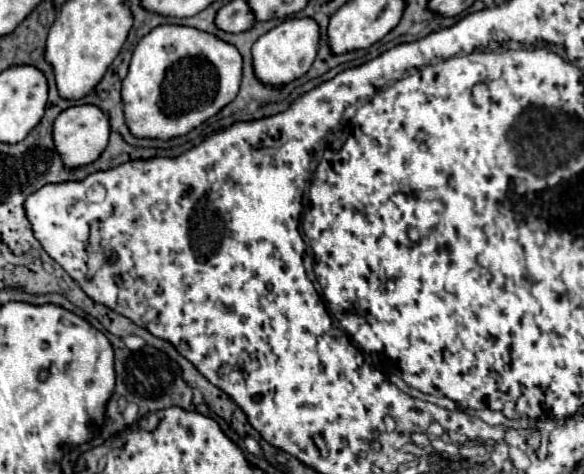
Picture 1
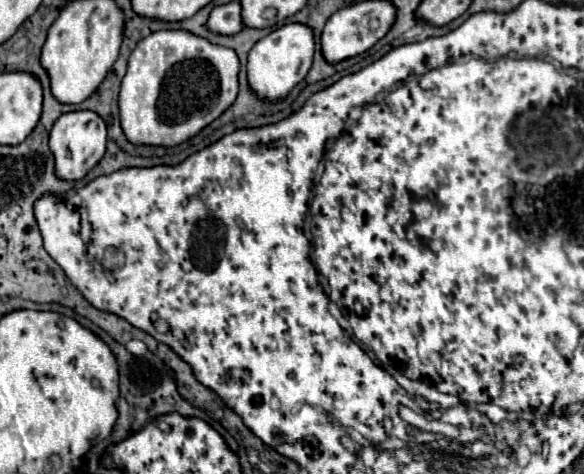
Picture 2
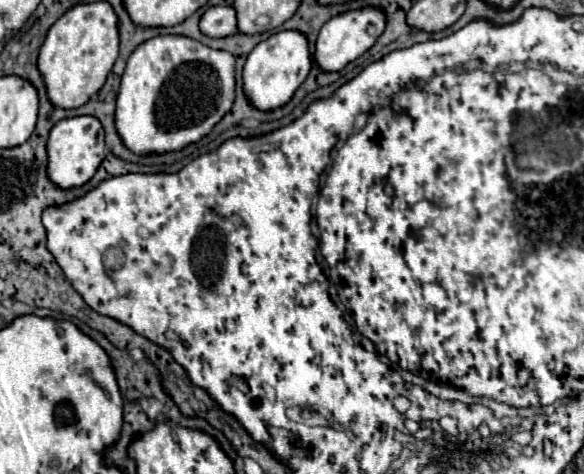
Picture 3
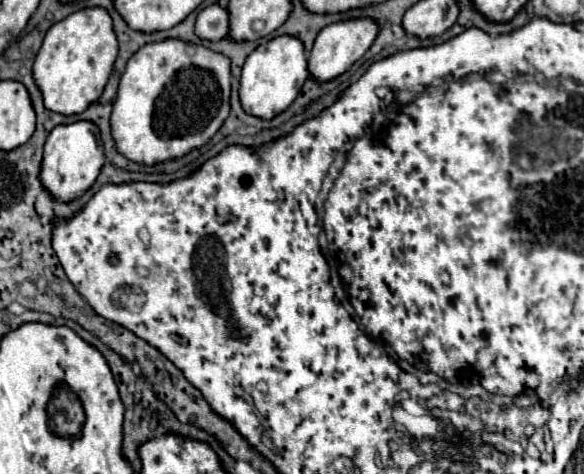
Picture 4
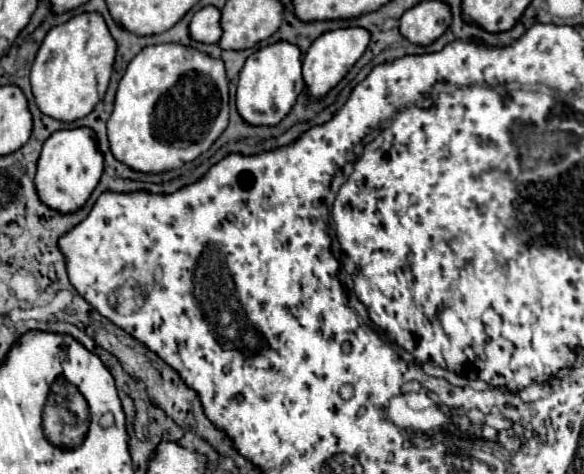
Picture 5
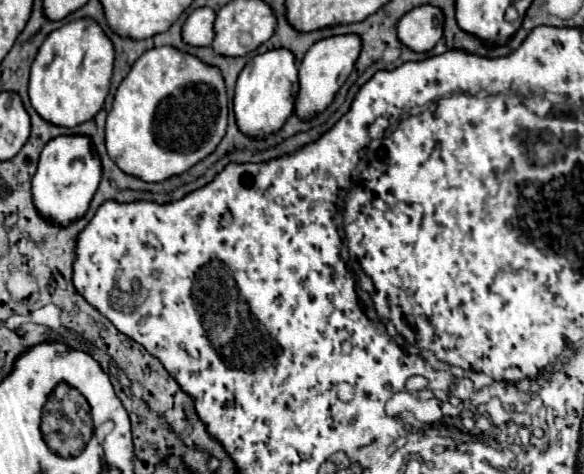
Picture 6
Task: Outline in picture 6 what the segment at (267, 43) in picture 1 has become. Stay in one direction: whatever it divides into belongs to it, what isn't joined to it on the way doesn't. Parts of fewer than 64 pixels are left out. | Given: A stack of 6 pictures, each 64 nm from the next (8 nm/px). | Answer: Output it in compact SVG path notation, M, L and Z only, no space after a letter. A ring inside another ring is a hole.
M280 48L254 56L244 66L236 82L236 92L234 92L236 126L240 128L242 134L256 140L262 140L278 132L294 112L296 94L298 94L298 68L294 54L288 54L288 50Z

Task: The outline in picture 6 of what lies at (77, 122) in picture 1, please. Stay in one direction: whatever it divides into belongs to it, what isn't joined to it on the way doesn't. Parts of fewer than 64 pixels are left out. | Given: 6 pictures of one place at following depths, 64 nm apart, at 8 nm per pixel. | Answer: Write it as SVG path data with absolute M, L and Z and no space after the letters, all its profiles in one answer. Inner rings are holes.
M58 136L48 146L44 146L38 170L32 178L32 198L34 206L42 218L50 220L54 226L68 226L70 222L82 218L90 206L90 200L100 184L102 164L98 154L92 154L90 142L84 136Z

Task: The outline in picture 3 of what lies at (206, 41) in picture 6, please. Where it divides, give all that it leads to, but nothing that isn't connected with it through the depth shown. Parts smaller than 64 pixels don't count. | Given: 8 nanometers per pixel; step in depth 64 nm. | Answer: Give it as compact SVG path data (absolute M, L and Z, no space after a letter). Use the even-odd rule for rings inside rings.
M210 6L200 18L200 30L210 38L236 34L236 12L232 6Z

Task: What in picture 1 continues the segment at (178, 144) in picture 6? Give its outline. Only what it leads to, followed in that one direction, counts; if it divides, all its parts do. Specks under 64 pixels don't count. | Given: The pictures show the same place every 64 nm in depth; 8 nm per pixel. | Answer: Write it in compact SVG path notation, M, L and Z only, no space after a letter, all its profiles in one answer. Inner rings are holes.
M158 26L146 34L130 60L130 70L122 82L122 102L124 118L132 136L152 138L152 140L172 140L192 132L196 126L216 116L226 104L230 104L240 88L242 78L242 58L236 46L212 38L212 34L200 34L188 26Z

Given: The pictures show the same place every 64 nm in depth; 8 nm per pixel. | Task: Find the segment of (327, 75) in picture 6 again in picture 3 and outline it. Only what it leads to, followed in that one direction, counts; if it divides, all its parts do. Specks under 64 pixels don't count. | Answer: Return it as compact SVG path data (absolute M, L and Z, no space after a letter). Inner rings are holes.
M366 8L366 10L352 10L346 14L340 14L332 20L328 20L316 40L316 52L314 52L314 62L322 72L338 72L346 64L354 62L358 56L362 56L372 44L378 40L378 36L384 32L384 14L376 8Z

